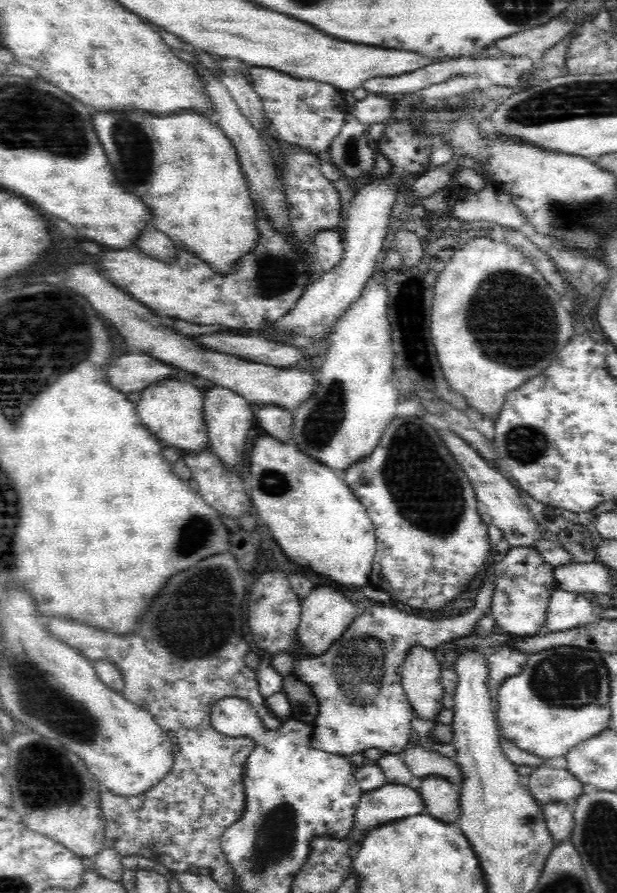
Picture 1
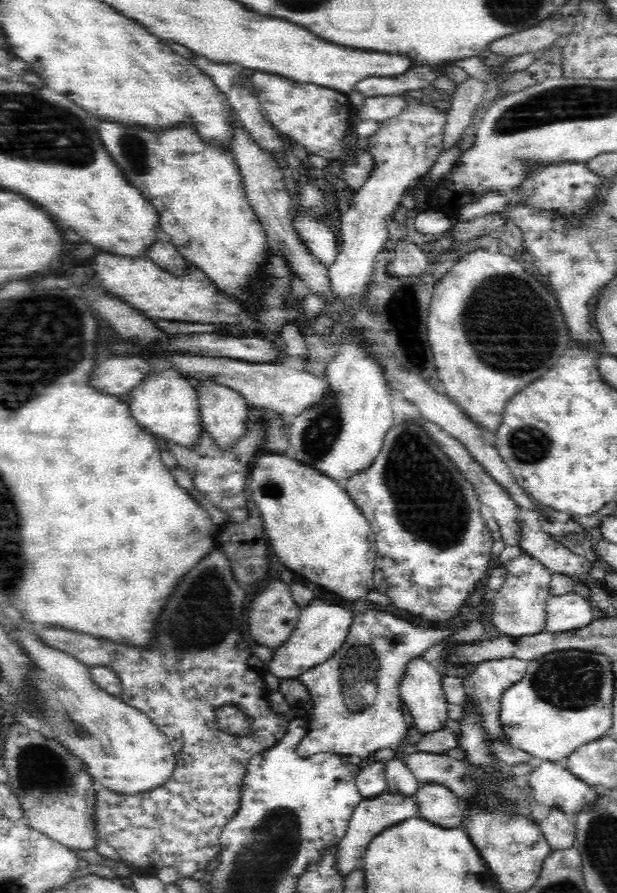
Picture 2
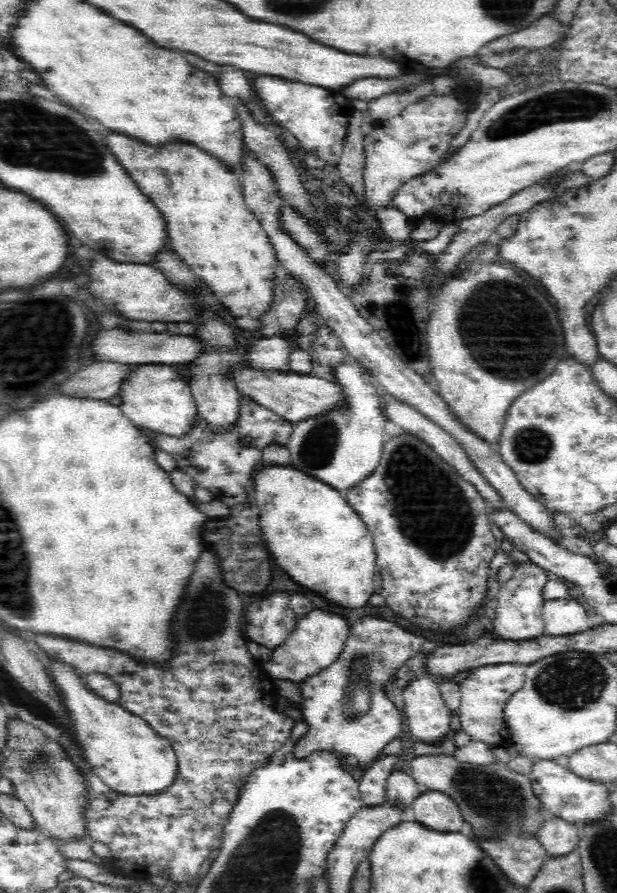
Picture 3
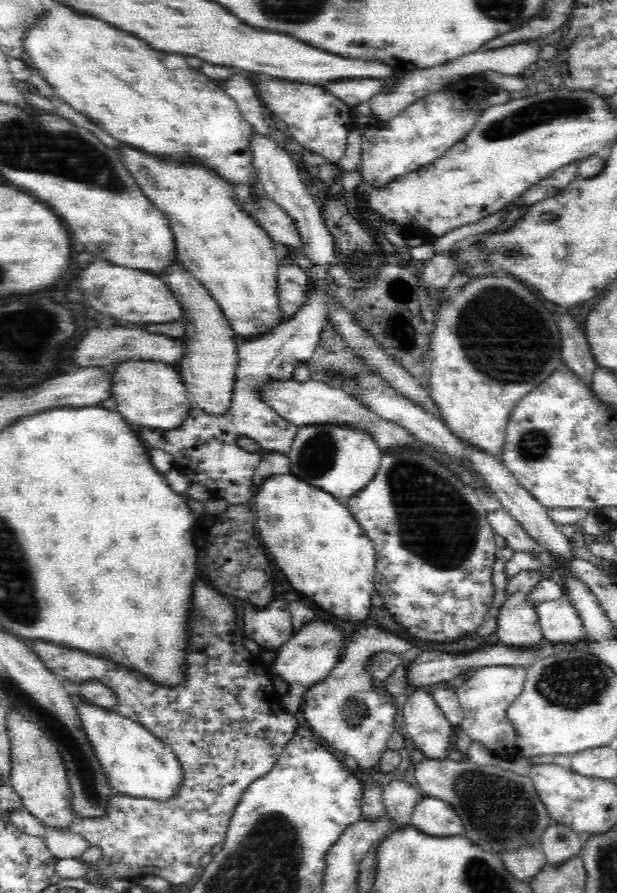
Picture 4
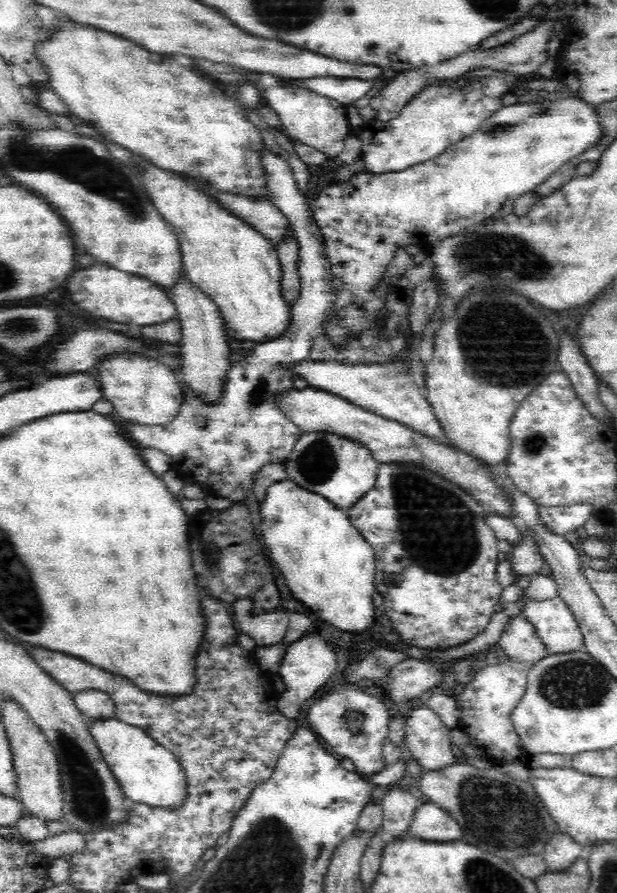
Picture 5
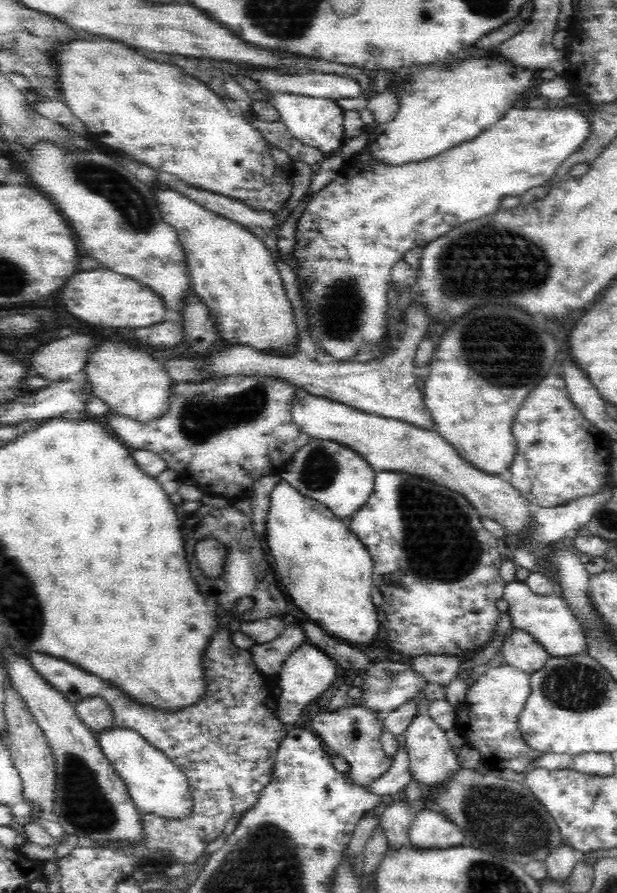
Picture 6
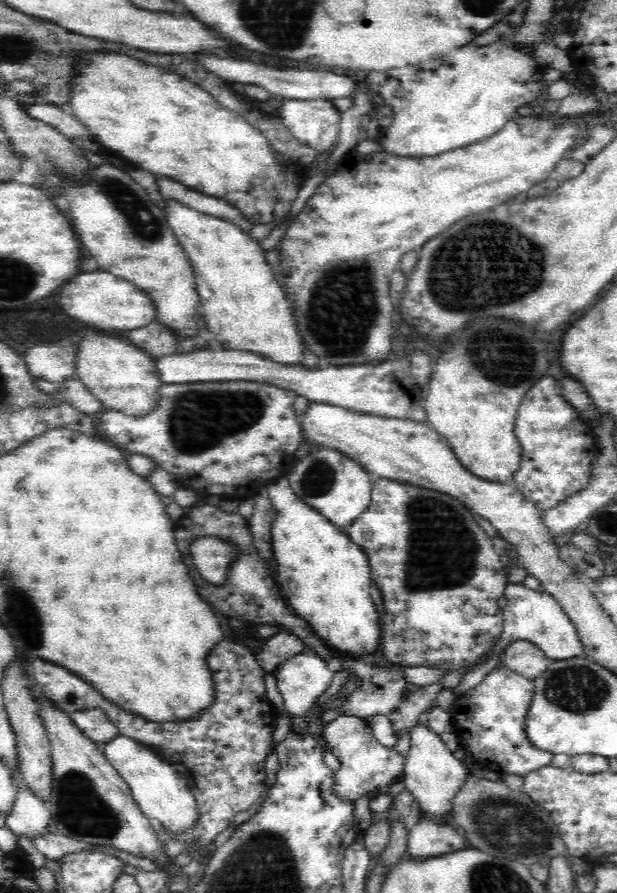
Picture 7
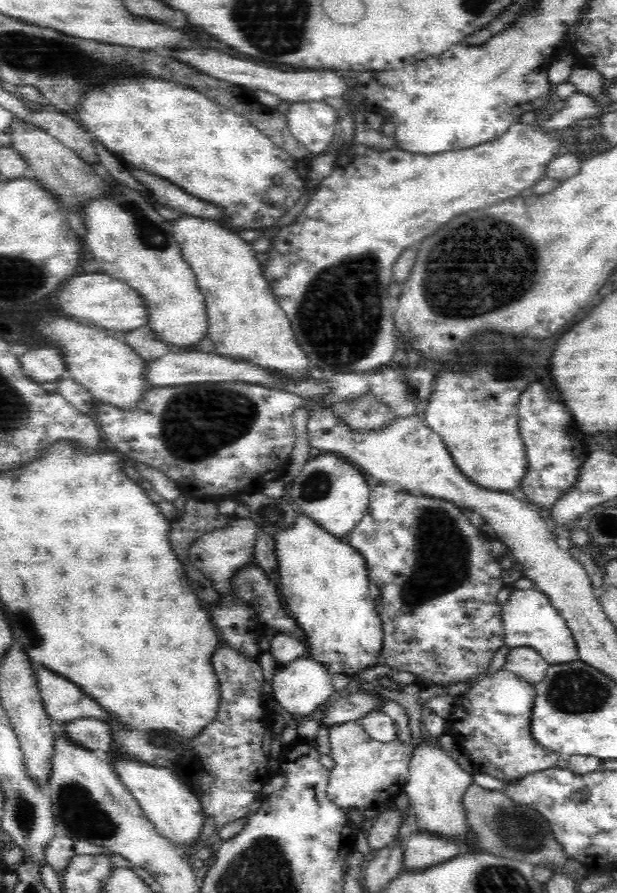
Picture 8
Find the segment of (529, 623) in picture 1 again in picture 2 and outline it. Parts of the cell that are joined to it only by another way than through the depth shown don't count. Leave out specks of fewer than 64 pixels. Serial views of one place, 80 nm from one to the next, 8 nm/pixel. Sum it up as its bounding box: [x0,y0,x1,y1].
[491,551,553,637]

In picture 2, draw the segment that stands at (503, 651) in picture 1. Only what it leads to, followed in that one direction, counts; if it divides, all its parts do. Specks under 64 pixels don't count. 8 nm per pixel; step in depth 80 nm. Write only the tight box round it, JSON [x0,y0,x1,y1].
[463,657,528,740]

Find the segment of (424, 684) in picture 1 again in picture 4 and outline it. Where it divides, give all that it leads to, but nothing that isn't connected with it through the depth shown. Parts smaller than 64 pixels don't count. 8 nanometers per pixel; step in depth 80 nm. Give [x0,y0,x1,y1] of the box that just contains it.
[402,688,452,761]

